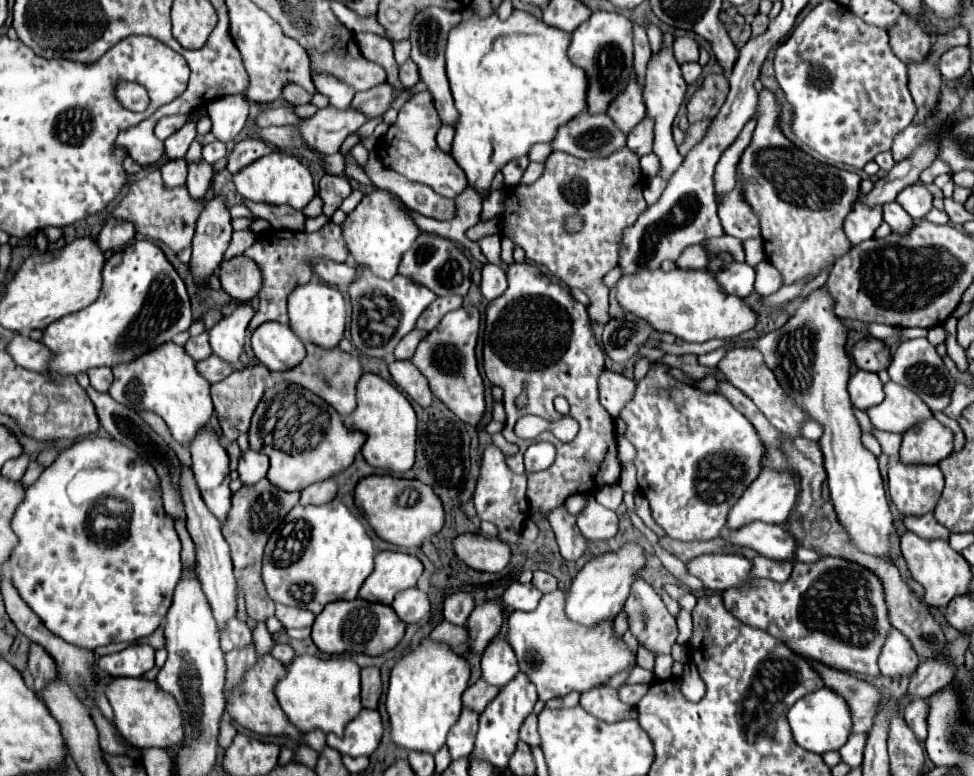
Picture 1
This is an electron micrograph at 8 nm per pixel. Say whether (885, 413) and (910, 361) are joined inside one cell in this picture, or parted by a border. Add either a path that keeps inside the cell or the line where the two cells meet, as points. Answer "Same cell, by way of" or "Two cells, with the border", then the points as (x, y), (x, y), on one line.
Two cells, with the border (891, 381), (899, 383), (903, 387), (908, 387), (911, 391), (915, 391), (931, 408), (934, 414)

